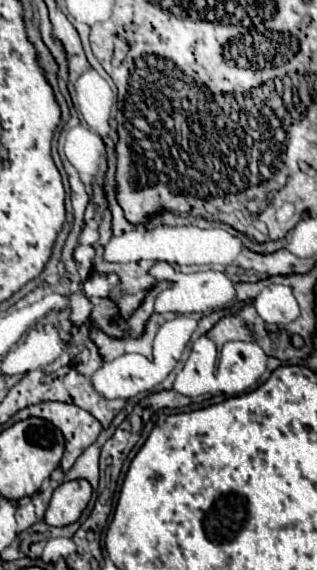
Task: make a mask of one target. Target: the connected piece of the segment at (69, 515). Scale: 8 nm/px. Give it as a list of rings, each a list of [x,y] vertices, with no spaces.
[[[73,479],[61,483],[51,497],[51,503],[45,513],[45,521],[53,527],[63,527],[79,519],[81,511],[91,499],[91,485],[85,479]]]

